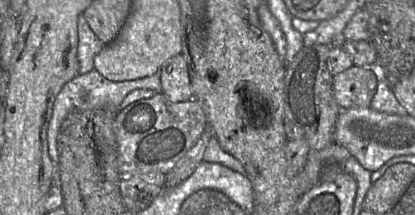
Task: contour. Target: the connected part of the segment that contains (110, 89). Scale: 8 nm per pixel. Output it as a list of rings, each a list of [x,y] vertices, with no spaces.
[[[93,69],[86,74],[77,75],[75,79],[67,82],[54,100],[52,116],[47,130],[48,154],[51,157],[52,163],[59,163],[59,154],[57,147],[58,131],[62,122],[70,113],[74,111],[91,111],[103,108],[111,111],[112,113],[115,113],[127,94],[135,89],[148,89],[153,90],[156,93],[161,93],[162,88],[160,77],[161,69],[158,70],[155,74],[148,77],[116,82],[106,79],[99,72]]]

